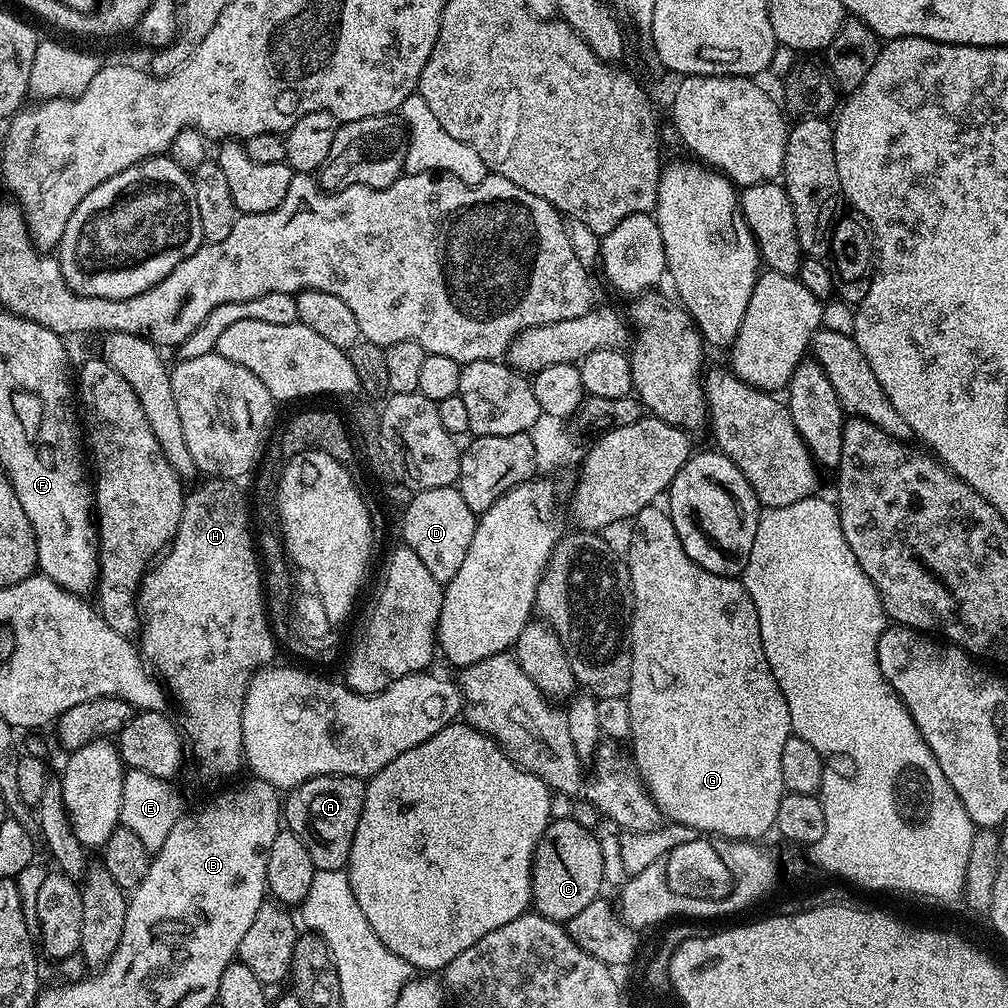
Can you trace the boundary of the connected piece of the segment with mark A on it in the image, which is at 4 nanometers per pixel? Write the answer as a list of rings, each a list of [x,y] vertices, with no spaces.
[[[315,776],[287,793],[282,804],[282,816],[286,821],[287,831],[294,833],[304,843],[306,850],[310,850],[310,862],[314,862],[318,872],[347,869],[354,830],[358,830],[358,818],[362,818],[365,798],[366,784],[358,776]]]

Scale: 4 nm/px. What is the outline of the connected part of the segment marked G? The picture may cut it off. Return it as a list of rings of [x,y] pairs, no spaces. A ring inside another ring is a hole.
[[[663,507],[644,508],[631,521],[630,527],[632,541],[628,544],[628,556],[626,555],[628,573],[632,579],[632,673],[626,697],[630,706],[632,731],[630,755],[648,787],[648,793],[660,808],[661,817],[673,824],[690,827],[699,834],[713,834],[725,840],[759,841],[759,836],[766,835],[768,831],[771,833],[776,826],[778,802],[782,802],[785,794],[782,782],[782,746],[786,746],[786,738],[793,735],[793,731],[786,698],[770,670],[770,662],[766,662],[766,650],[762,650],[758,610],[754,610],[754,602],[739,579],[719,576],[692,561],[690,554],[682,550],[678,530],[674,530],[674,522]]]

